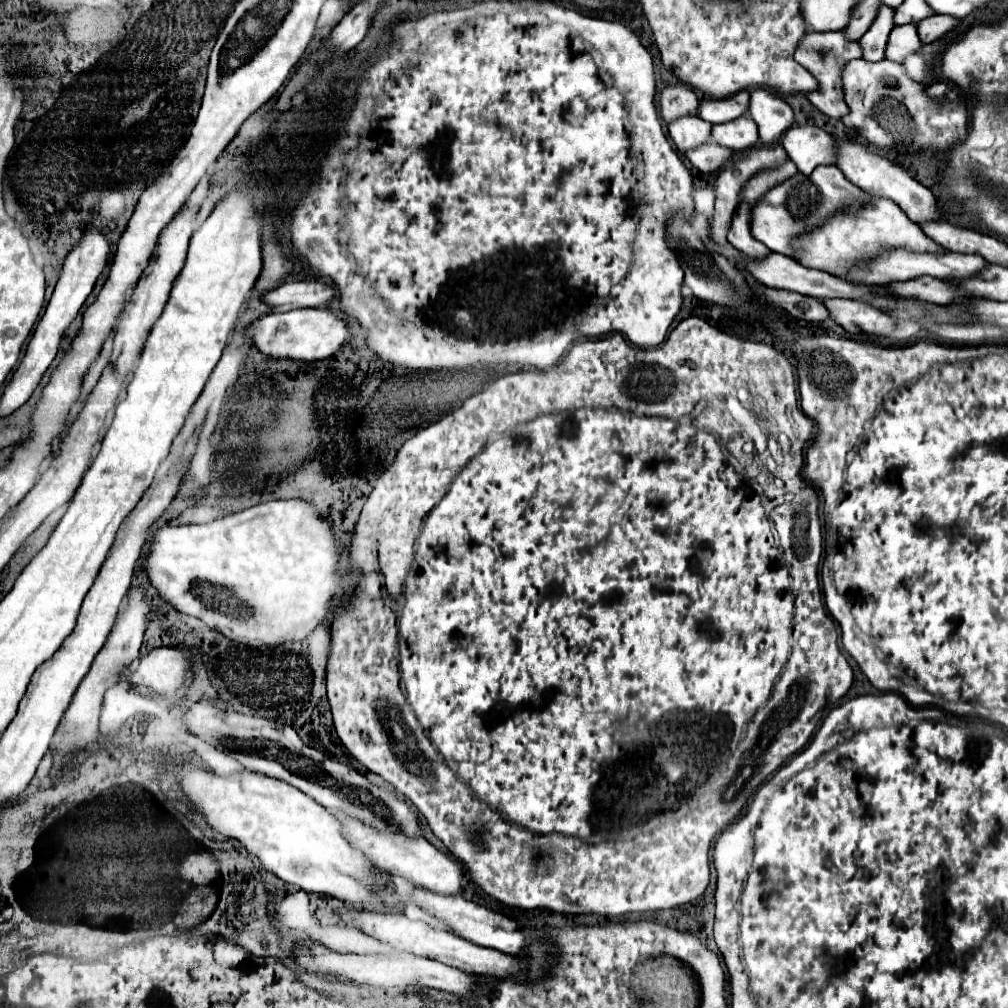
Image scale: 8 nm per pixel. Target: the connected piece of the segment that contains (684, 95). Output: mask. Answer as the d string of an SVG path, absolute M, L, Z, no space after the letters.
M684 83L666 85L660 93L660 113L666 123L672 123L684 115L696 115L698 105L700 101L696 93Z

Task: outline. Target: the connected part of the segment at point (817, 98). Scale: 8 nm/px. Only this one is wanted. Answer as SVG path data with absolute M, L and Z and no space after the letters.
M832 31L832 33L808 33L802 41L800 47L794 53L794 59L806 67L820 83L818 91L814 93L806 93L806 97L810 99L810 103L814 107L818 107L824 115L834 117L834 119L842 119L848 113L848 105L844 103L844 87L842 87L842 79L840 79L840 71L844 69L844 63L852 61L852 59L860 59L862 51L860 51L860 43L852 43L850 39L846 39L844 31Z

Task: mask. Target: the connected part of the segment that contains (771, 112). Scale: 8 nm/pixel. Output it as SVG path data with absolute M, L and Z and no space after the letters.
M754 89L750 93L748 113L758 125L760 143L776 143L794 123L790 105L768 89Z

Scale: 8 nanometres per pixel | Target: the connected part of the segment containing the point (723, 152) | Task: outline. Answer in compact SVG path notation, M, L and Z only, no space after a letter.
M704 143L698 149L686 153L690 163L702 173L716 173L716 171L720 171L720 167L724 167L724 163L732 155L734 155L732 149L726 149L726 147L718 145L718 143Z

